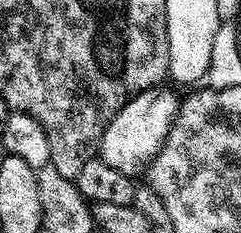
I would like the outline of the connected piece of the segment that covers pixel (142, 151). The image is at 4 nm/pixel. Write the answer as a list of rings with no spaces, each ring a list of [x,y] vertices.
[[[166,84],[151,86],[149,90],[142,90],[136,97],[130,99],[120,112],[104,128],[102,141],[98,143],[98,154],[111,168],[117,168],[131,176],[145,171],[150,161],[160,152],[172,124],[176,120],[180,107],[179,95],[174,95]]]

